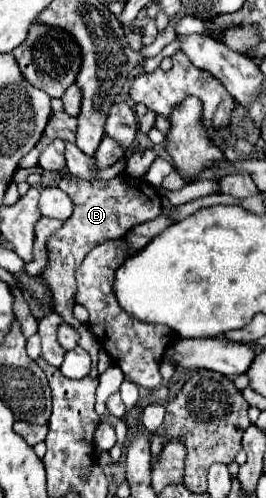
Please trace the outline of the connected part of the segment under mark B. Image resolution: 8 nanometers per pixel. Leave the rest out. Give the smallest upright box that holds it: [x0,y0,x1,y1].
[41,175,163,377]

